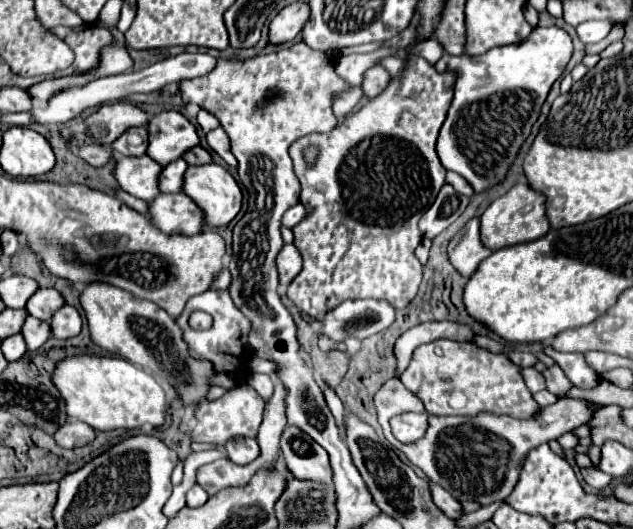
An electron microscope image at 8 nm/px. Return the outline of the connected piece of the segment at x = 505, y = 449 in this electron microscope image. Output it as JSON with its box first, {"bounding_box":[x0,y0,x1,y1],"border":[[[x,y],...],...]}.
{"bounding_box":[375,379,595,505],"border":[[[399,379],[387,381],[375,395],[375,407],[379,415],[379,423],[383,427],[385,439],[401,449],[407,459],[419,467],[433,483],[439,483],[447,489],[455,499],[473,499],[481,505],[489,505],[493,501],[505,501],[513,491],[519,467],[529,453],[529,449],[547,443],[551,439],[561,437],[567,431],[577,429],[587,423],[595,415],[595,407],[585,399],[557,399],[555,405],[543,407],[537,419],[513,419],[507,415],[491,415],[479,413],[477,417],[429,417],[427,433],[413,441],[401,443],[391,435],[391,417],[401,413],[423,413],[423,403],[411,391],[403,387]]]}

